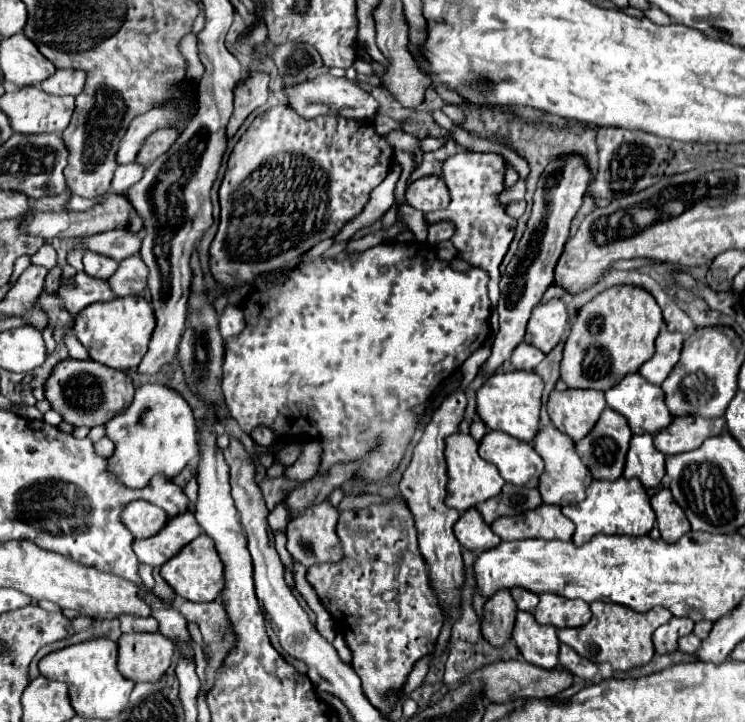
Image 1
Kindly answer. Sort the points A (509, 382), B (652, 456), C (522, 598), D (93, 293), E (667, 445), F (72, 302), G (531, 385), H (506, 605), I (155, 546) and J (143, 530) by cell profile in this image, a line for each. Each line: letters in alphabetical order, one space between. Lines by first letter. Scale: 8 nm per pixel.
A G
B
C
D F
E
H
I
J

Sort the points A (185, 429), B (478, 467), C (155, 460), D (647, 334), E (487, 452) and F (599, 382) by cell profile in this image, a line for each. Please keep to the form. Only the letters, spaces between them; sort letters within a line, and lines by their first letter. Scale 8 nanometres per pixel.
A C
B
D F
E

